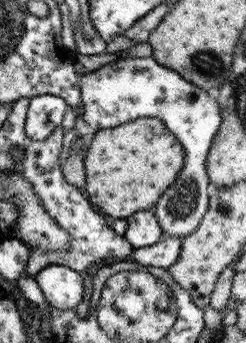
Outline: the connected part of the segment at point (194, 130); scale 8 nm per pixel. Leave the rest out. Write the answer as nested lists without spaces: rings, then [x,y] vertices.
[[[154,56],[118,58],[82,75],[80,87],[83,87],[83,101],[80,102],[74,125],[80,137],[94,137],[100,130],[144,117],[158,117],[176,135],[184,147],[184,166],[178,172],[175,183],[166,189],[153,210],[163,234],[182,239],[192,234],[210,207],[207,189],[211,182],[206,171],[207,156],[221,125],[215,93],[190,83],[176,71],[158,63]]]

